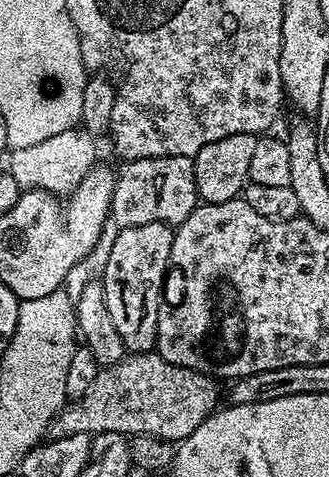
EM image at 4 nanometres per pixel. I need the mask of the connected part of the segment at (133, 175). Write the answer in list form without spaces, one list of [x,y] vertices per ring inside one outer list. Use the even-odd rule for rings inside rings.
[[[151,157],[130,159],[113,181],[109,213],[118,228],[168,223],[179,225],[199,205],[193,160],[190,157]]]

